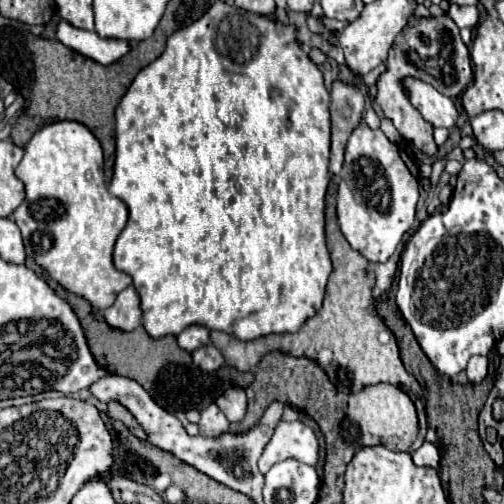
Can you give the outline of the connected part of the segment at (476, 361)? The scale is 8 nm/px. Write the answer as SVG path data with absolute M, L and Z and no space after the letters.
M473 356L473 358L469 360L465 372L467 372L467 376L469 376L469 380L471 380L473 384L479 384L479 382L483 382L483 378L487 376L487 366L489 366L487 356Z

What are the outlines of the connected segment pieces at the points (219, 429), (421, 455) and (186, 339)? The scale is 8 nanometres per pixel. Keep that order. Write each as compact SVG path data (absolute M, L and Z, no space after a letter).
M209 404L205 410L201 410L199 420L199 432L205 436L219 436L229 430L227 416L217 408L217 404Z
M423 442L423 446L413 452L413 462L417 466L439 468L439 450L437 450L437 446L433 446L431 442Z
M191 324L191 326L187 326L187 328L177 336L177 342L179 342L181 348L185 348L187 352L193 352L193 350L197 350L201 344L207 344L207 342L209 342L209 328L199 326L199 324Z

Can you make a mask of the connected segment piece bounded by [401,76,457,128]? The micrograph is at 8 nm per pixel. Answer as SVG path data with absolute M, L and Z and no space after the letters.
M405 76L401 78L401 86L413 108L419 110L429 124L445 128L453 128L457 124L455 104L451 102L451 98L437 92L431 84L413 76Z

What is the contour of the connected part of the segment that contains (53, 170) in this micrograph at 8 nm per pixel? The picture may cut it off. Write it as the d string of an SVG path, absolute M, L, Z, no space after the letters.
M51 122L33 134L15 174L19 180L23 180L27 192L23 204L13 212L13 218L23 234L27 256L33 256L35 262L43 266L49 272L49 276L57 280L61 286L65 286L69 292L89 300L93 308L109 308L115 302L117 294L133 282L129 274L119 272L113 264L113 246L127 224L129 210L123 200L107 192L103 176L103 150L99 140L87 126L79 122Z

